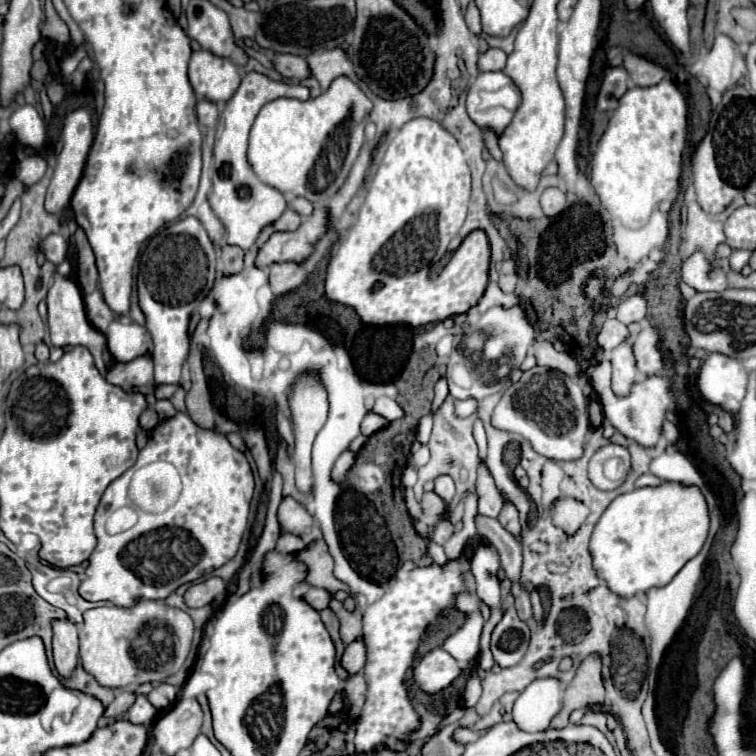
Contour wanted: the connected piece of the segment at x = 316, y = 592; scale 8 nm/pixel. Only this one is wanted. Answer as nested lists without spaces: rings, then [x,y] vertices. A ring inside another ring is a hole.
[[[309,587],[301,599],[303,599],[305,603],[309,603],[313,609],[321,611],[321,609],[329,607],[329,599],[331,599],[331,595],[329,595],[327,591],[323,591],[323,589],[317,589],[317,587]]]

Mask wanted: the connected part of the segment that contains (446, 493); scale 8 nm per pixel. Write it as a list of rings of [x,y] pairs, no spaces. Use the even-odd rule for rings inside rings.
[[[447,475],[437,477],[437,481],[435,481],[435,493],[445,501],[445,505],[449,505],[451,499],[453,499],[453,495],[455,495],[455,485],[453,485],[451,477],[447,477]]]

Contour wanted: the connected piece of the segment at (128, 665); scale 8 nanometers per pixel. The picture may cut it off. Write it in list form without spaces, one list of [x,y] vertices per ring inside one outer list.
[[[139,601],[133,607],[117,607],[117,605],[103,605],[83,613],[83,629],[79,631],[79,645],[81,645],[81,663],[83,669],[95,677],[101,687],[117,687],[125,689],[127,685],[141,685],[141,683],[159,683],[165,681],[169,675],[177,673],[185,663],[193,639],[193,621],[191,617],[175,607],[165,605],[163,601]]]

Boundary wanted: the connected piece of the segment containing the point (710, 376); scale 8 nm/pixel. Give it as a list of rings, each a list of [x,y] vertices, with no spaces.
[[[711,353],[701,365],[699,371],[699,391],[701,395],[719,407],[727,407],[727,403],[741,403],[747,389],[747,371],[741,361],[733,357],[723,357],[721,353]]]

